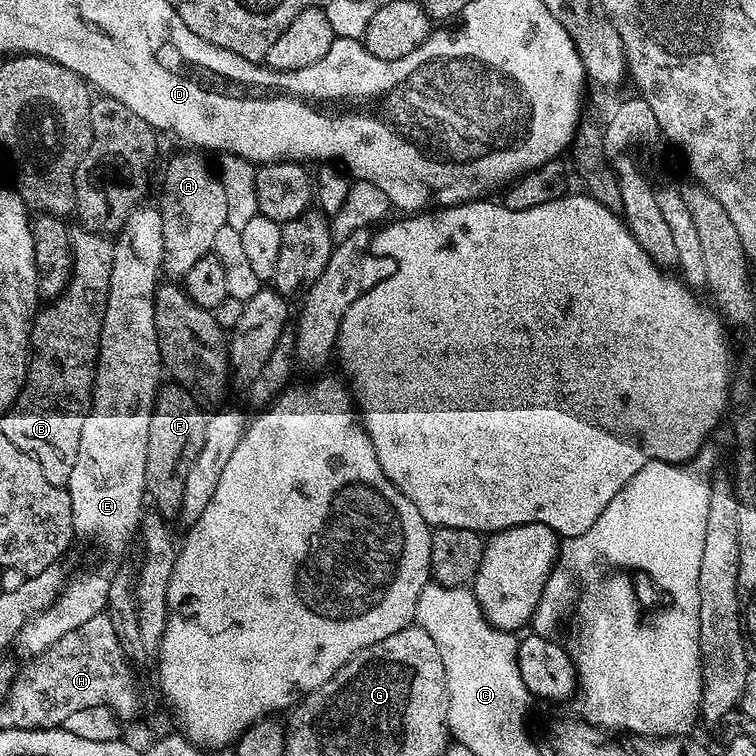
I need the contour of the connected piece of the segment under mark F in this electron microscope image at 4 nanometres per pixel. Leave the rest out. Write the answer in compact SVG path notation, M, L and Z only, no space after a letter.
M168 382L157 391L156 405L152 408L150 418L150 442L146 442L146 492L151 503L152 500L156 503L153 504L155 509L165 518L175 517L179 513L185 493L186 478L189 477L190 468L194 466L195 459L202 451L208 420L203 410L205 411L201 401L187 392L181 384Z

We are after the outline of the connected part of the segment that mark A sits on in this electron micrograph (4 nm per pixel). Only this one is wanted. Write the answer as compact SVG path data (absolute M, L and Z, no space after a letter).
M176 156L164 172L164 193L158 207L162 214L162 242L164 267L172 278L182 278L198 262L209 255L218 230L227 222L226 190L215 171L208 169L196 156Z

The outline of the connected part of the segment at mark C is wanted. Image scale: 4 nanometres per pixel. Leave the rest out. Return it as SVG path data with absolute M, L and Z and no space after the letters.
M435 582L428 583L422 594L418 594L415 623L434 638L434 646L438 646L438 654L442 654L448 687L448 720L488 720L488 724L520 720L520 724L530 724L530 697L522 682L522 674L518 674L517 645L509 633L498 632L489 624L471 587L447 588Z

